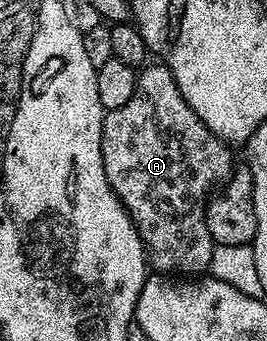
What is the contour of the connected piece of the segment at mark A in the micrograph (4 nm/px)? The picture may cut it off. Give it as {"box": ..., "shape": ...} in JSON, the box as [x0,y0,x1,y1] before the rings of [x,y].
{"box":[102,61,232,277],"shape":[[[161,61],[152,63],[138,71],[136,93],[132,93],[132,98],[125,105],[120,105],[120,109],[112,109],[102,116],[104,173],[108,177],[108,185],[112,185],[116,197],[140,233],[149,266],[158,273],[198,277],[209,268],[216,246],[208,233],[206,205],[215,188],[232,174],[231,148],[217,139],[200,117],[196,117],[192,105],[184,101],[180,85],[176,85],[176,77],[172,77],[166,64]]]}

